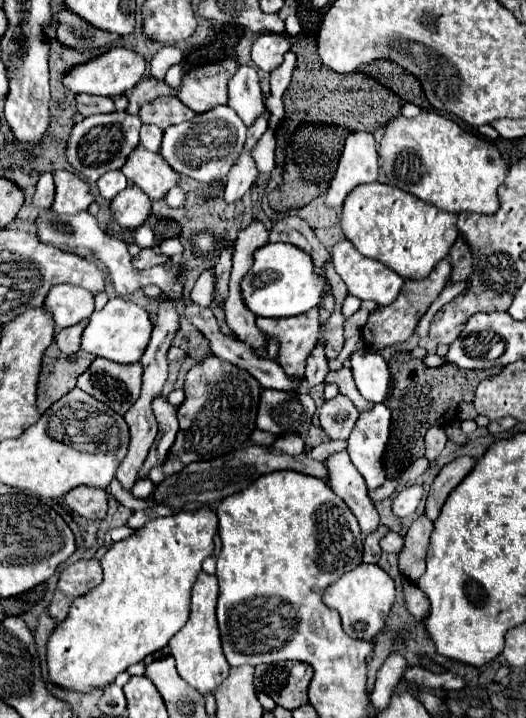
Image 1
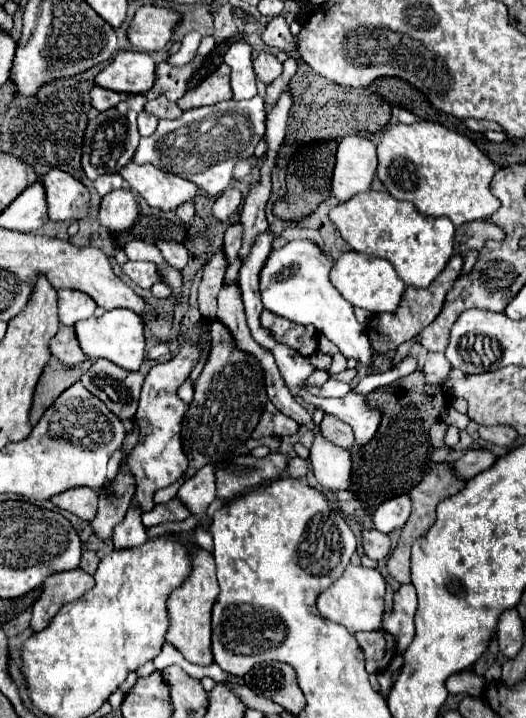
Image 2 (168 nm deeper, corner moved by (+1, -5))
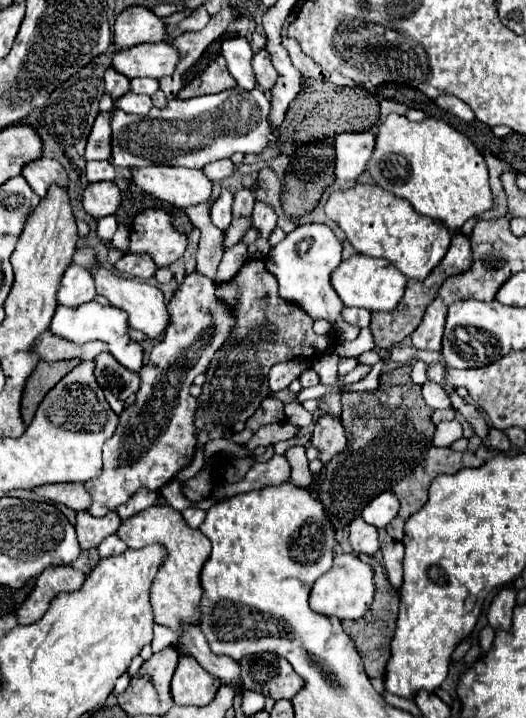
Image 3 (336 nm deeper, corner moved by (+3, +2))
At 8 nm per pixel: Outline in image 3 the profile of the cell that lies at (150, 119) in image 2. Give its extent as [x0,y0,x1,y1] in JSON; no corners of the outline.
[117,94,153,116]

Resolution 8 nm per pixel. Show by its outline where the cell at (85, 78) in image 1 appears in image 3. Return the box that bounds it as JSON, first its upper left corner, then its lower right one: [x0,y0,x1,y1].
[113,42,179,80]

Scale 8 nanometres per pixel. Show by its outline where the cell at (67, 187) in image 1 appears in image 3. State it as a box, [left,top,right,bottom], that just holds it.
[23,158,69,198]

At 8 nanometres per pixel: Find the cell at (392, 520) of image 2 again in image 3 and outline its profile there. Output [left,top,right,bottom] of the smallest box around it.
[363,492,399,528]

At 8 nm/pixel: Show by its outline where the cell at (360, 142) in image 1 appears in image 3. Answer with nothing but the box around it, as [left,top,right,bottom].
[335,132,375,182]

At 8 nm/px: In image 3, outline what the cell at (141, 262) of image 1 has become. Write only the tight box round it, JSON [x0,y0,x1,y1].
[115,254,157,280]

